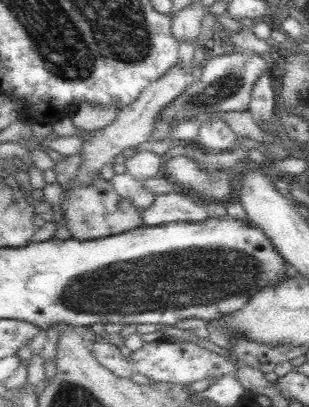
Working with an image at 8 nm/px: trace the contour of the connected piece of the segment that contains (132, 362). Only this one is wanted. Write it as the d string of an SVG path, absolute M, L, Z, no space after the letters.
M166 339L146 342L142 348L133 351L129 357L123 356L117 346L101 340L92 343L91 351L93 351L93 357L101 363L101 366L121 378L188 385L200 380L221 378L225 374L231 374L234 377L237 374L237 367L235 367L233 361L229 361L219 353L201 347L195 339L179 343Z

